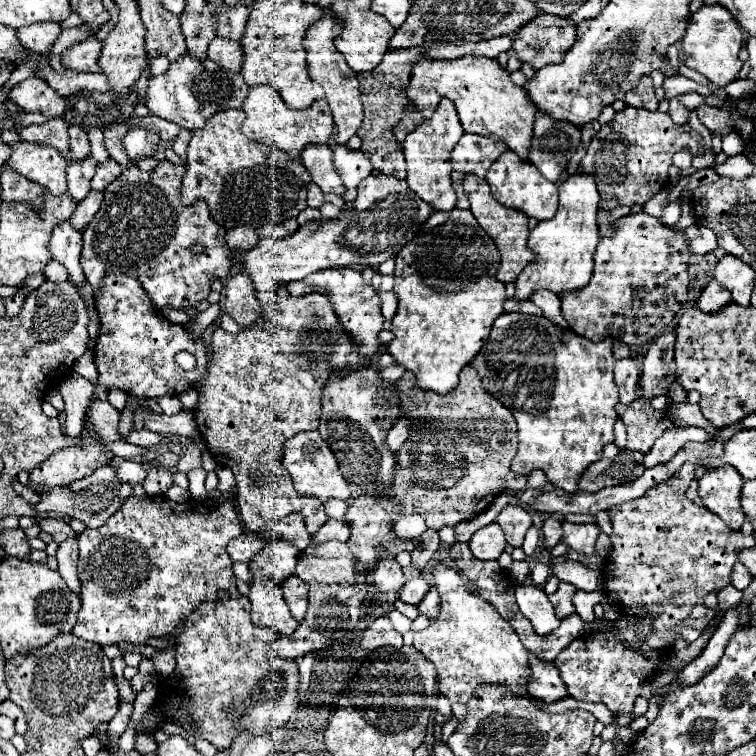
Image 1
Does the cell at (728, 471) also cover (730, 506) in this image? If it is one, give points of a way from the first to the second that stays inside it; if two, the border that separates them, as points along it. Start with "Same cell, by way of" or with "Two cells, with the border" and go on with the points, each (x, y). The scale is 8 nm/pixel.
Same cell, by way of (731, 495)

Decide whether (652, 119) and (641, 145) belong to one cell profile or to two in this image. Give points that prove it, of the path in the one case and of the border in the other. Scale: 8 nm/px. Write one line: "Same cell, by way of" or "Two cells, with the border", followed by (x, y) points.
Same cell, by way of (643, 133)

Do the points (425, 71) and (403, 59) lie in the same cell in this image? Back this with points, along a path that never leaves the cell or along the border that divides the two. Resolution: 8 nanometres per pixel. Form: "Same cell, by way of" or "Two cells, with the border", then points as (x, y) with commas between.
Two cells, with the border (410, 102), (405, 95), (405, 89), (411, 83), (412, 70), (415, 68), (415, 65), (423, 59), (446, 60)

